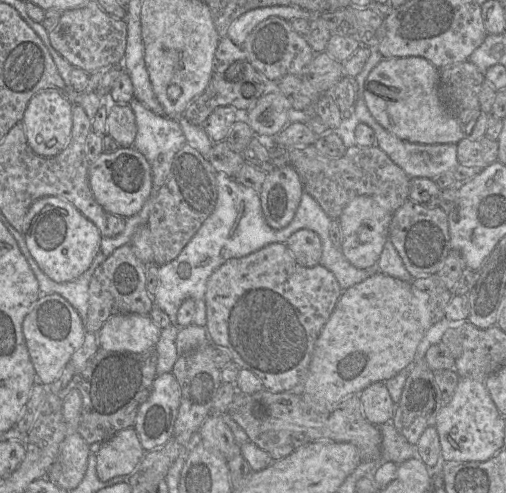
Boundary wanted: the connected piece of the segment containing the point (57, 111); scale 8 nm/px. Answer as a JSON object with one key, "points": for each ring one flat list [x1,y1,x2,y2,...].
{"points":[[55,89,40,91,30,99,22,122,27,142,37,155,52,157,65,149,72,132,72,110,73,103]]}

